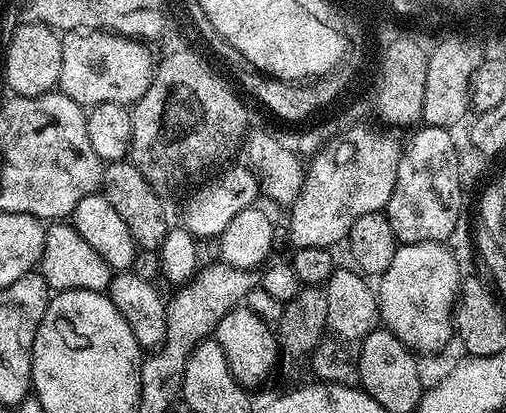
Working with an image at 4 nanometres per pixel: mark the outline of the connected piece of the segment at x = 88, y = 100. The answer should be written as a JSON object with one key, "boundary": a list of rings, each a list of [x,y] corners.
{"boundary":[[[71,30],[61,35],[62,59],[60,60],[60,80],[57,89],[76,100],[83,108],[99,106],[100,104],[120,104],[127,108],[133,107],[135,102],[148,92],[154,79],[156,58],[150,55],[145,41],[127,36],[122,33],[105,30]]]}

